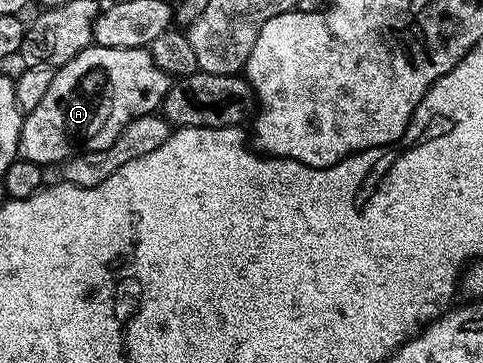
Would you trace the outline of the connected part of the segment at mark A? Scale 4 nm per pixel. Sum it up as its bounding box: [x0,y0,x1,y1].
[19,44,172,168]

